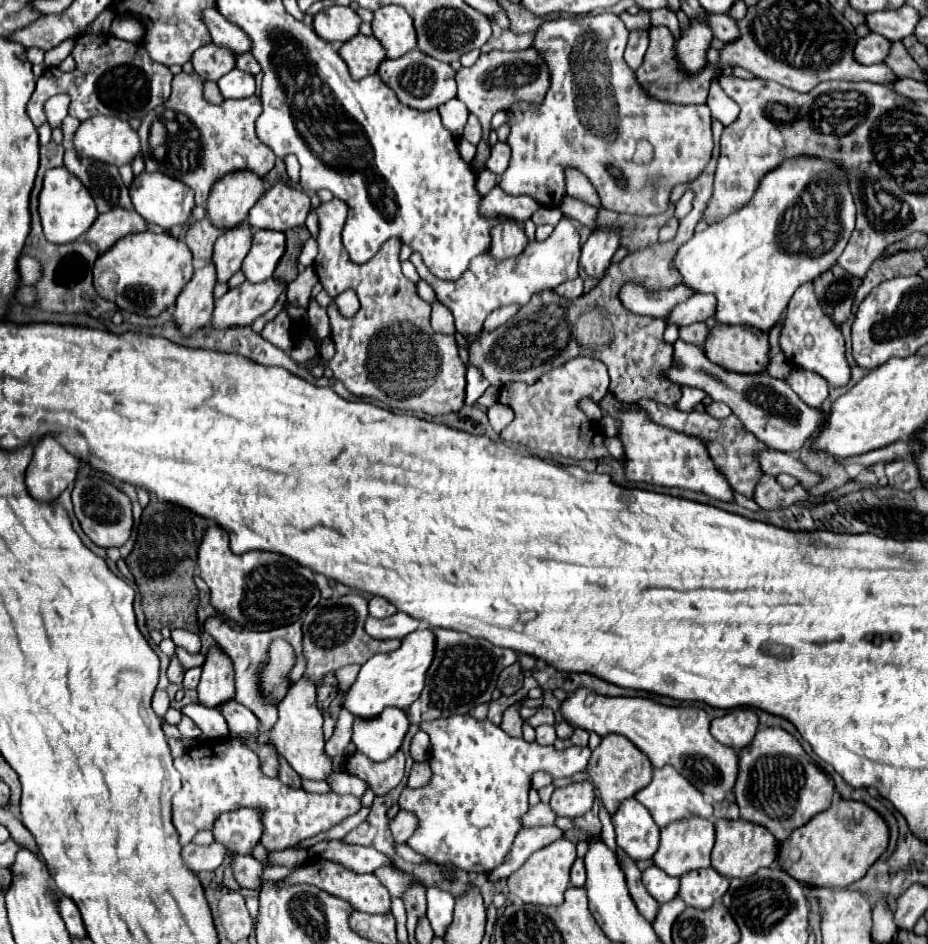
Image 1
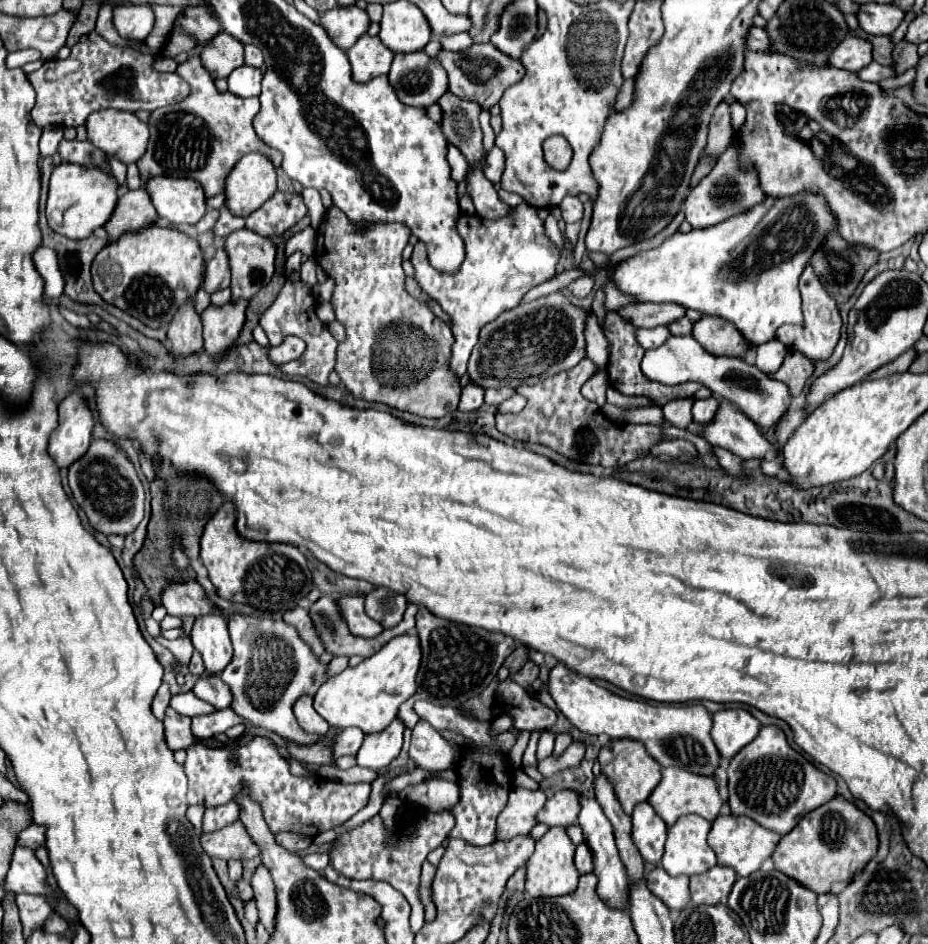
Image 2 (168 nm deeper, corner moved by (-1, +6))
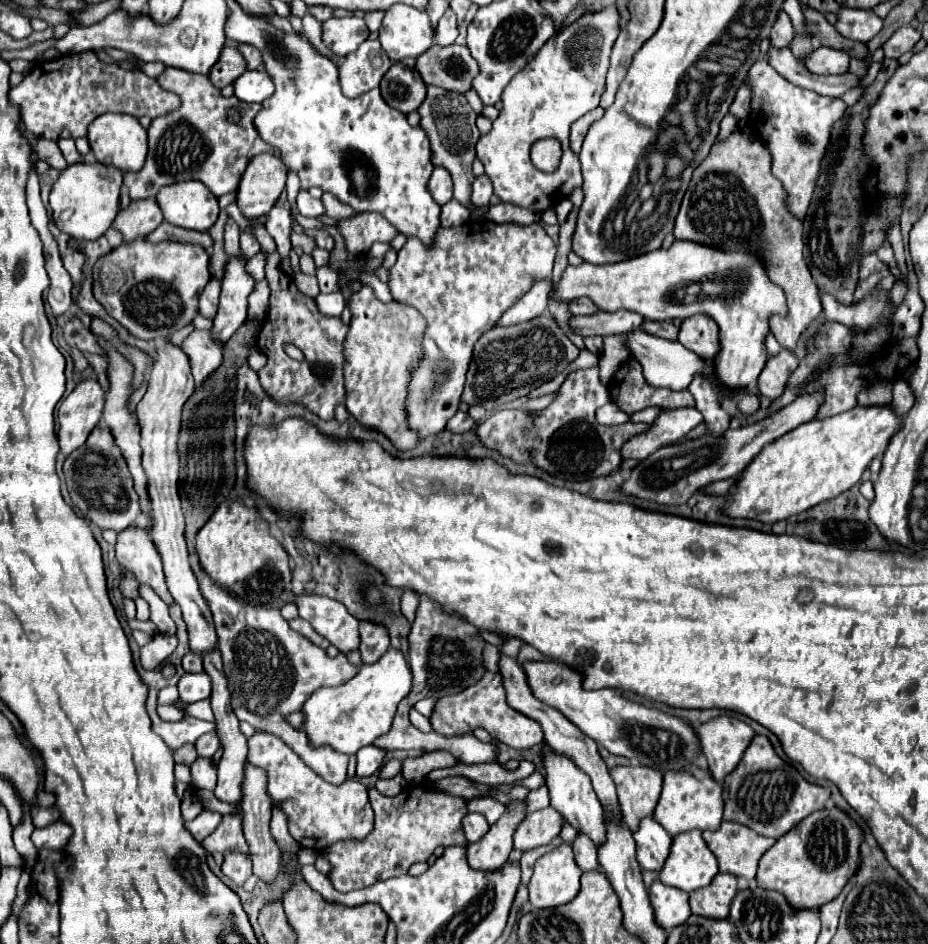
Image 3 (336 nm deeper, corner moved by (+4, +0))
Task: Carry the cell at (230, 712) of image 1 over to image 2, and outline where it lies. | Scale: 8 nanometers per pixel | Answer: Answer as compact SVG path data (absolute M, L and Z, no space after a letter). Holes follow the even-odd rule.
M201 675L193 687L193 693L199 699L211 703L215 709L229 709L233 703L233 693L219 675Z

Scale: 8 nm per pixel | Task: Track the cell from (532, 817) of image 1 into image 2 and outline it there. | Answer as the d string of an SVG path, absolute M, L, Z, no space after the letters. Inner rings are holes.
M513 787L509 803L497 819L497 839L511 839L529 833L537 823L537 813L545 805L547 797L543 791L529 791Z

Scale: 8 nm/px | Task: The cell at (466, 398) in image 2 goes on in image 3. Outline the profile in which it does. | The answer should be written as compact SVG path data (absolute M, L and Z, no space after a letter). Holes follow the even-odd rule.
M458 411L450 421L448 421L448 425L446 425L446 429L450 431L450 433L466 433L466 431L470 431L474 427L474 419L468 415L468 413L462 413L462 411Z

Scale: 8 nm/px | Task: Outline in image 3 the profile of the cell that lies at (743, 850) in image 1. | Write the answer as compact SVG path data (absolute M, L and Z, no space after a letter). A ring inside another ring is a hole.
M722 821L716 831L704 831L702 837L708 849L716 855L722 873L746 879L754 879L758 859L774 845L774 839L762 837L752 829L730 821Z

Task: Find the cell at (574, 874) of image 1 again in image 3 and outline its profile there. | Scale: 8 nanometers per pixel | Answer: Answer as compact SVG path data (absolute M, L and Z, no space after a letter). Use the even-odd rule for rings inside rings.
M578 833L578 835L576 835L576 841L572 843L572 847L574 847L576 863L580 865L582 871L594 871L594 869L598 869L596 845L594 845L594 841L592 841L588 835Z

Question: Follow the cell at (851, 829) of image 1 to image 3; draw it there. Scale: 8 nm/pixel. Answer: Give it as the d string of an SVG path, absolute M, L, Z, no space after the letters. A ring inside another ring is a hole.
M820 809L782 835L762 855L756 875L758 887L782 893L794 909L816 909L832 901L856 873L860 863L860 843L862 831L846 813L840 809Z

